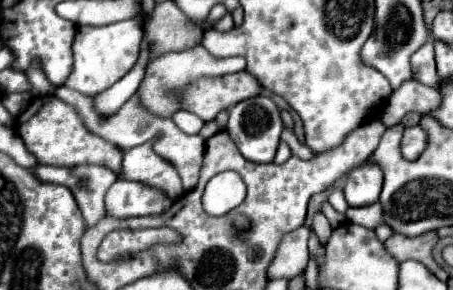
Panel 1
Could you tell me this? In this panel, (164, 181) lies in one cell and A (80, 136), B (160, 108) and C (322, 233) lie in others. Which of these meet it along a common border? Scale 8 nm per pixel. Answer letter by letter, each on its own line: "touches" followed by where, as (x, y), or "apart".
A: touches (121, 163)
B: apart
C: apart

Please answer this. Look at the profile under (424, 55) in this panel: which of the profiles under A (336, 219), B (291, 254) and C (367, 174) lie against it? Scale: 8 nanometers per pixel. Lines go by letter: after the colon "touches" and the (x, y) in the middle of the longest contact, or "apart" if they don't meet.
A: apart
B: apart
C: apart

